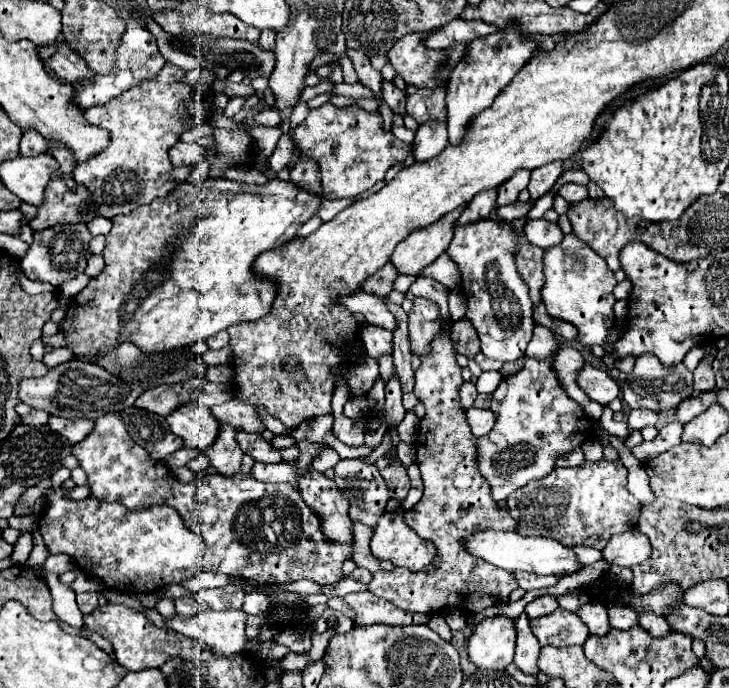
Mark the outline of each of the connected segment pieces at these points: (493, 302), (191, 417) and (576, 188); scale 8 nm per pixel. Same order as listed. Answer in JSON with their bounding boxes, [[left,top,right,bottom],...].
[[446,217,532,361],[166,401,220,451],[558,183,588,203]]

